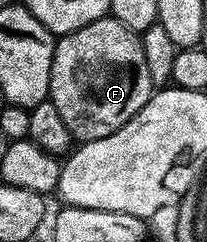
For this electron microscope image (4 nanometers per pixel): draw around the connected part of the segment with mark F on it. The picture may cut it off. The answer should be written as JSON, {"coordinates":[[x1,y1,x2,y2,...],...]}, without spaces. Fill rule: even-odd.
{"coordinates":[[112,16,96,20,71,34,63,34,55,41,48,101,54,105,56,112,60,112,60,120,64,120,68,132,79,143,112,136,116,128,132,120,132,116,136,116,136,112,144,108,151,93,150,73,144,60,139,35,124,24,120,24]]}

